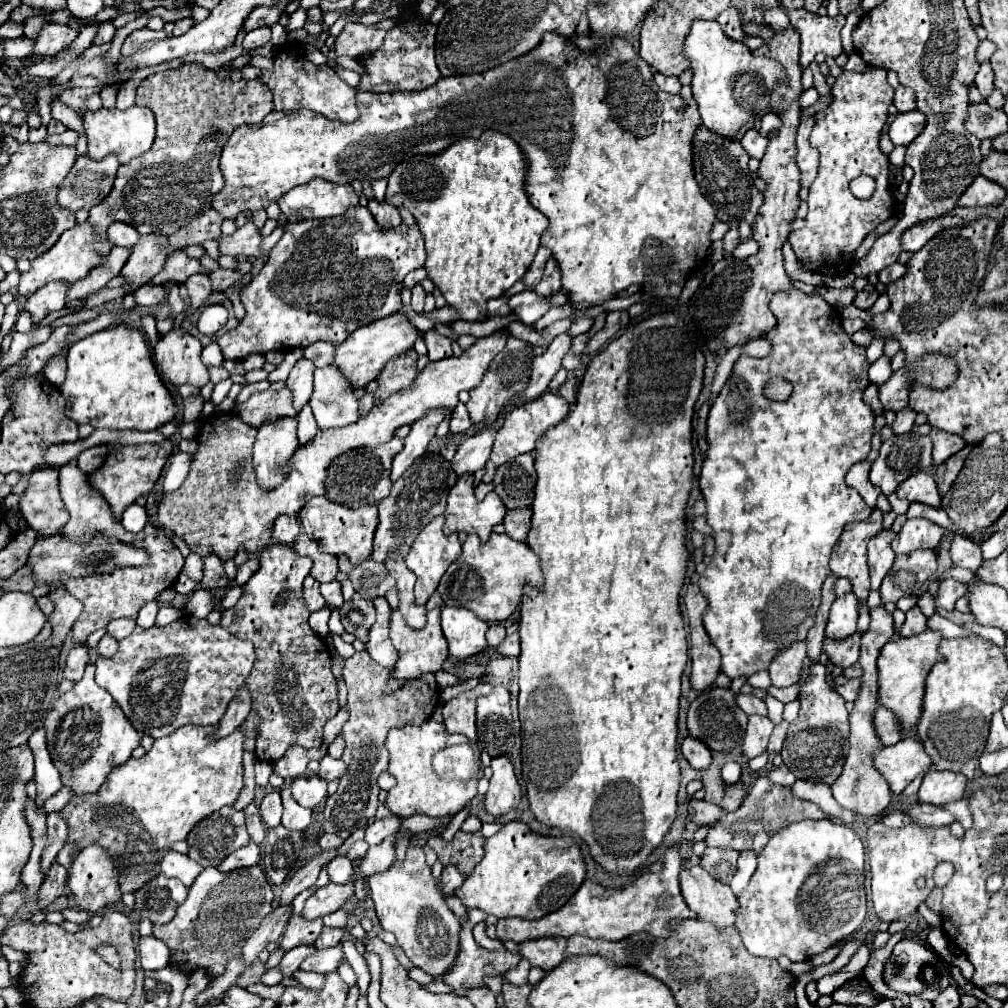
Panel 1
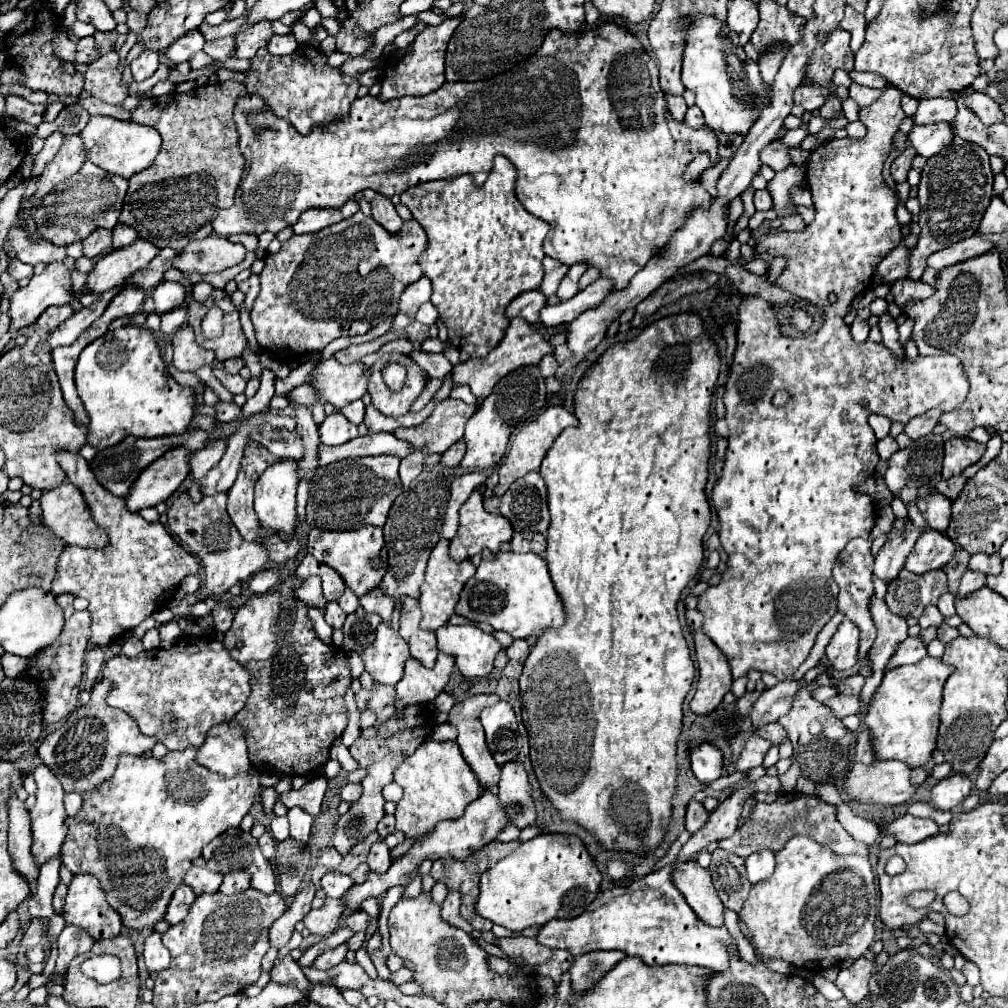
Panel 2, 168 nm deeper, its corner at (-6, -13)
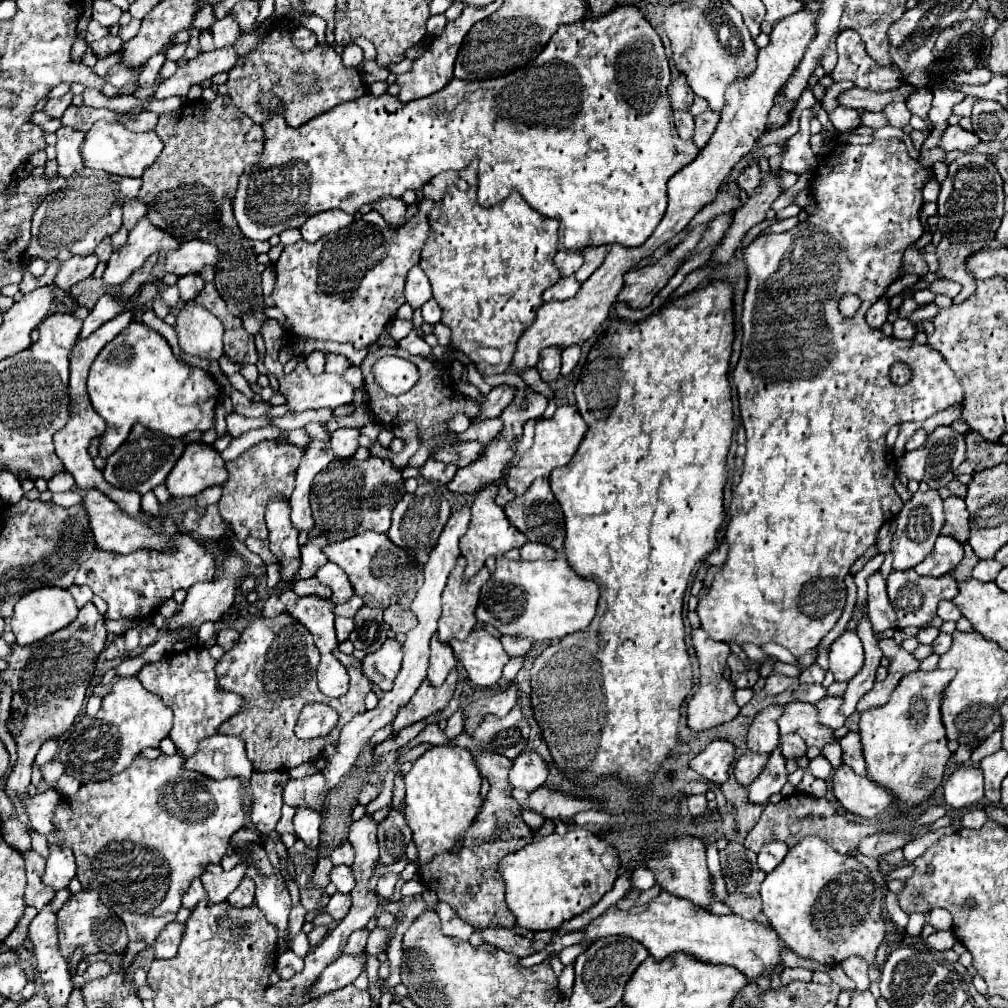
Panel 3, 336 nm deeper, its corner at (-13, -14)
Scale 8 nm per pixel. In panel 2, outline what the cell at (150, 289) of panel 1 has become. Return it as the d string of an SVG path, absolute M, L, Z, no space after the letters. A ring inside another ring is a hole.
M163 281L153 289L153 299L155 299L155 313L163 315L167 311L173 311L183 305L187 297L187 291L181 283L173 281Z

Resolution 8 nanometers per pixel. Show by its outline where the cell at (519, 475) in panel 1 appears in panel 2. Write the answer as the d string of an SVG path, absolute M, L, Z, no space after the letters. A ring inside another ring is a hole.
M533 471L517 479L501 497L499 513L511 521L515 531L545 533L549 529L549 507L541 475Z

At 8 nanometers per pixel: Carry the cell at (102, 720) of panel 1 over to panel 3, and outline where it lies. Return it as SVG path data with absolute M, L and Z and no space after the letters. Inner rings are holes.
M136 676L118 678L110 690L112 692L102 698L98 714L82 716L70 730L68 738L60 744L58 762L66 766L64 774L74 776L82 784L100 782L126 770L134 756L138 756L144 748L158 748L172 728L170 708L156 694L146 690Z

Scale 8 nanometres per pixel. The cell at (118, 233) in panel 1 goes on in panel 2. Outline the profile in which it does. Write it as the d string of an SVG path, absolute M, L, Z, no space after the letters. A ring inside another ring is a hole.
M119 223L119 225L113 229L113 247L115 247L115 249L117 249L117 247L127 247L127 245L131 245L135 239L137 239L137 231L135 231L133 227L129 227L129 225Z

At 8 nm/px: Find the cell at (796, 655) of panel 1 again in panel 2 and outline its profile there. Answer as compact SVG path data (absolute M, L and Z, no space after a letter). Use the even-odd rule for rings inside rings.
M779 681L775 687L763 691L749 713L749 721L753 729L767 723L775 723L781 715L785 715L797 691L799 691L797 681Z

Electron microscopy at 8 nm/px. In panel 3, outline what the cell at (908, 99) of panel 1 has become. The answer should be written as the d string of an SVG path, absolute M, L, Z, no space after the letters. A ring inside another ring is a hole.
M968 96L966 100L962 100L962 102L958 102L954 108L952 108L952 114L956 114L956 116L970 116L970 112L972 112L972 104L974 104L974 96Z

